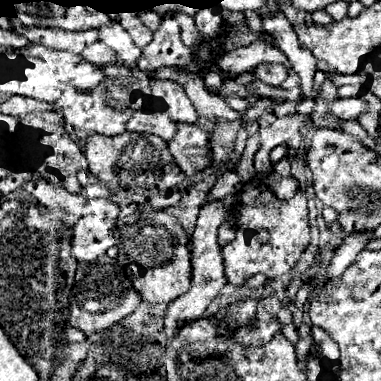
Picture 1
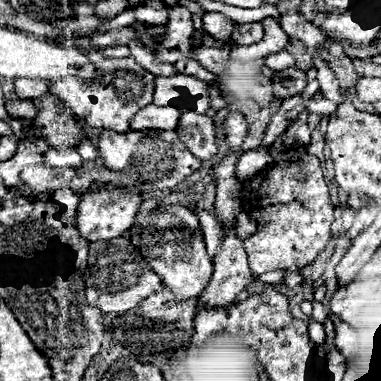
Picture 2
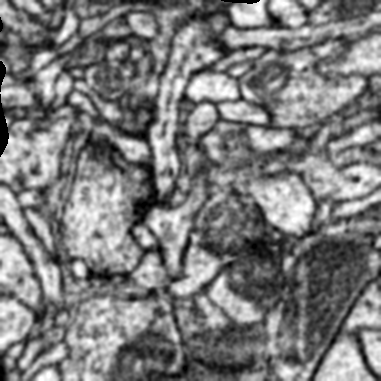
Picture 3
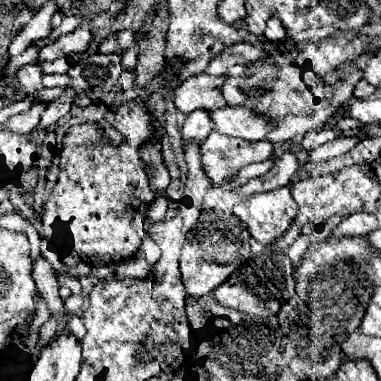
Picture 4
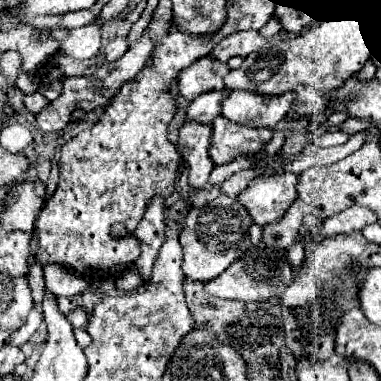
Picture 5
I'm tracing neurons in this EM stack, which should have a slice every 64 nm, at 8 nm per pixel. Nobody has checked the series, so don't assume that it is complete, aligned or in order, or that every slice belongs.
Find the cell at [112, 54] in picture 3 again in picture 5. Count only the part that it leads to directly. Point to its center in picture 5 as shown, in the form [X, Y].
[116, 48]

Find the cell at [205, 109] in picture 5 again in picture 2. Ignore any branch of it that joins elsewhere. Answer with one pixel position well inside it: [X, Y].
[198, 132]

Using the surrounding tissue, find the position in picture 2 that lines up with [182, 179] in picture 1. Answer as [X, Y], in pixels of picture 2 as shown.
[198, 173]

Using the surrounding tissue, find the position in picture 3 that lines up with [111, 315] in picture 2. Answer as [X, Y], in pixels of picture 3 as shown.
[255, 328]

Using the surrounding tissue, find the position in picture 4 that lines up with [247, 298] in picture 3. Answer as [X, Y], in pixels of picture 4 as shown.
[257, 298]

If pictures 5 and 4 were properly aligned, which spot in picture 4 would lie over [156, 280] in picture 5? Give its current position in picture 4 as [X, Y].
[156, 290]

